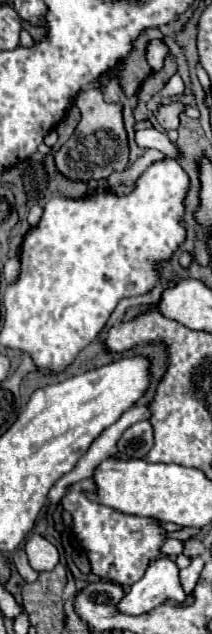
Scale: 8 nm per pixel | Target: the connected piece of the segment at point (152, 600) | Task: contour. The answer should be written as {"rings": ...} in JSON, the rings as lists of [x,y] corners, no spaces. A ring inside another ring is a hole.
{"rings":[[[163,556],[149,564],[143,578],[137,580],[129,594],[119,602],[125,614],[145,614],[165,602],[185,602],[185,590],[181,586],[177,564]]]}

